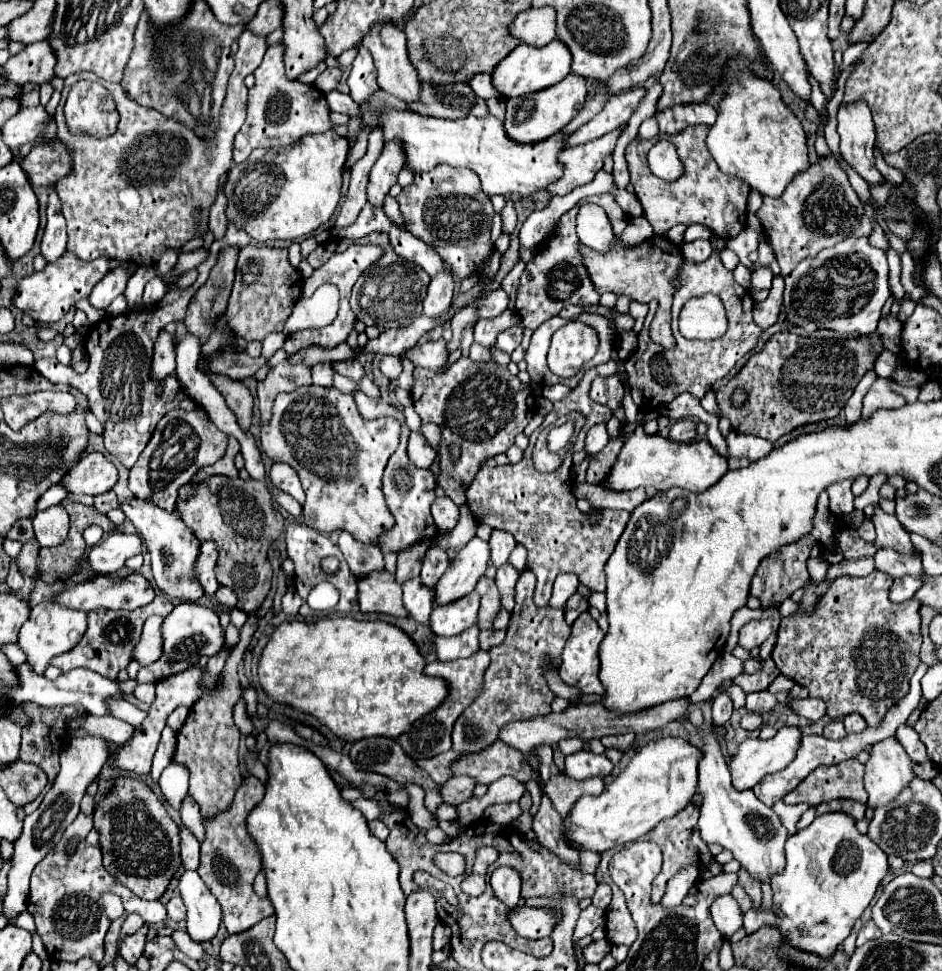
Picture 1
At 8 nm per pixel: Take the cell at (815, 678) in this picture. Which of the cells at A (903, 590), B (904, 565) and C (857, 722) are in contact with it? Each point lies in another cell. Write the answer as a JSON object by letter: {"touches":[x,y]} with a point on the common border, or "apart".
{"A":{"touches":[892,600]},"B":{"touches":[888,574]},"C":{"touches":[859,714]}}

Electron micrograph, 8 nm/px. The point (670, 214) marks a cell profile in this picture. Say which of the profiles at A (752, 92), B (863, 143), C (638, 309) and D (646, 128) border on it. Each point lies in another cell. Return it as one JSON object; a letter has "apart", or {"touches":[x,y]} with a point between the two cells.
{"A":{"touches":[717,163]},"B":"apart","C":"apart","D":{"touches":[647,140]}}

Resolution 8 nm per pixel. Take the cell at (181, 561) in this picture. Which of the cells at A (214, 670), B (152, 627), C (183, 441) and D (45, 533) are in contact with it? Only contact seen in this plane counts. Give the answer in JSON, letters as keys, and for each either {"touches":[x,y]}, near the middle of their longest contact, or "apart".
{"A":"apart","B":"apart","C":{"touches":[154,503]},"D":"apart"}

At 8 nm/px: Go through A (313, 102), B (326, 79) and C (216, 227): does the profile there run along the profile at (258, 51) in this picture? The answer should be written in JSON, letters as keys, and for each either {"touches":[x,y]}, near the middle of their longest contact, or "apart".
{"A":{"touches":[241,125]},"B":"apart","C":{"touches":[214,199]}}

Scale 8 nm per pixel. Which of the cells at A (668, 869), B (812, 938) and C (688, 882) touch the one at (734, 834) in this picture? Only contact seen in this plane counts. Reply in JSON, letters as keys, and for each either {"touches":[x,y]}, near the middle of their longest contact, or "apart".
{"A":{"touches":[698,827]},"B":{"touches":[785,860]},"C":"apart"}

